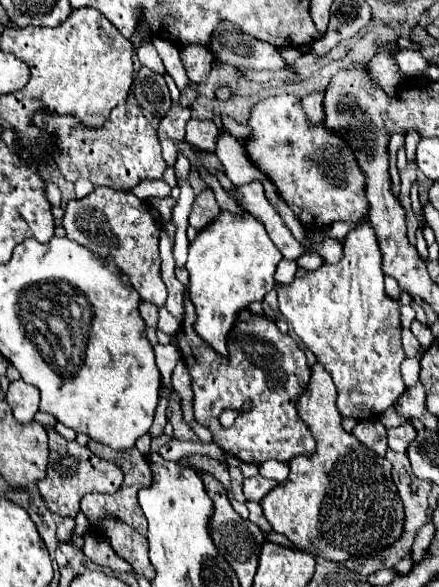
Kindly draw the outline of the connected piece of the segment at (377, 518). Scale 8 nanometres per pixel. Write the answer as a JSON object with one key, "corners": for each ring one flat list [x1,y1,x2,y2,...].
{"corners":[[314,363,310,383,298,397,296,409,300,419,308,425,316,439,316,451,314,455,296,455,288,463,288,479,260,501,264,517,268,519,272,529,288,537,296,549,302,549,314,557,324,557,328,561,346,561,350,557,370,555,392,545,400,537,404,525,404,507,390,475,392,465,384,457,362,445,352,433,346,433,342,429,342,415,336,409,336,387,328,371,324,371,320,363]]}

